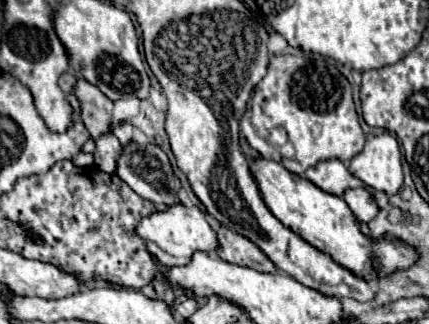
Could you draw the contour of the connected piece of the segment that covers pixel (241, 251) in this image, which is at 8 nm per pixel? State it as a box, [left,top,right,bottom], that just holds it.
[205,213,275,273]

